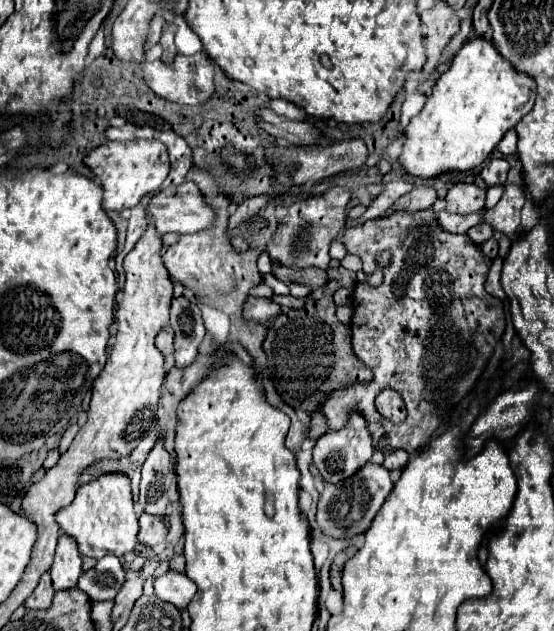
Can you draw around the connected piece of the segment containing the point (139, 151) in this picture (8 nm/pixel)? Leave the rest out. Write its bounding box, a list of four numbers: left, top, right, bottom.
[84,140,170,212]

